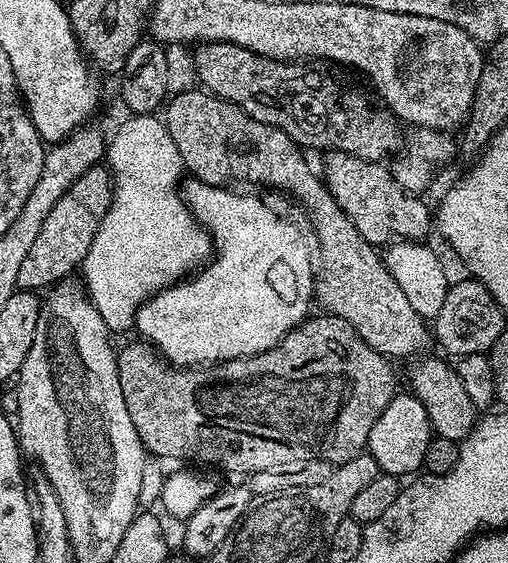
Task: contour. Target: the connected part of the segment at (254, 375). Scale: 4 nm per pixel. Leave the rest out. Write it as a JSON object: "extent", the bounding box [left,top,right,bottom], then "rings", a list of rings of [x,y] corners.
{"extent":[117,312,398,476],"rings":[[[324,312],[310,316],[296,326],[277,346],[273,346],[262,354],[252,354],[249,358],[236,358],[230,362],[216,364],[202,364],[196,368],[174,366],[165,361],[148,342],[136,340],[120,347],[117,354],[117,371],[119,372],[119,388],[123,388],[123,400],[127,404],[127,412],[131,416],[131,424],[135,424],[135,432],[139,432],[139,440],[144,444],[150,455],[158,454],[161,458],[182,458],[182,463],[197,464],[193,462],[206,462],[209,466],[218,466],[229,474],[245,474],[251,476],[255,472],[268,470],[281,470],[293,468],[303,462],[323,460],[340,464],[351,460],[355,455],[362,453],[368,447],[371,428],[375,428],[375,420],[383,416],[383,408],[391,404],[393,395],[398,393],[397,378],[393,375],[394,363],[384,354],[375,352],[365,341],[347,324],[347,320],[339,320],[333,314]]]}

